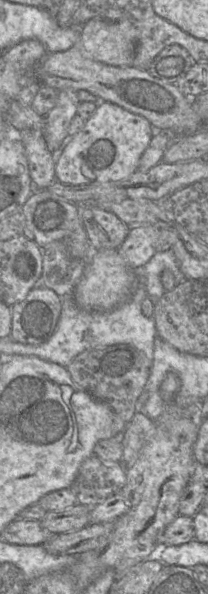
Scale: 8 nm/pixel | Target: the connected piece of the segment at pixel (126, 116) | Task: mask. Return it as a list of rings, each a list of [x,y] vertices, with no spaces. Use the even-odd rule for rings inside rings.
[[[100,101],[82,130],[69,137],[58,154],[54,153],[56,180],[70,185],[123,181],[138,170],[140,158],[155,132],[143,116]]]

